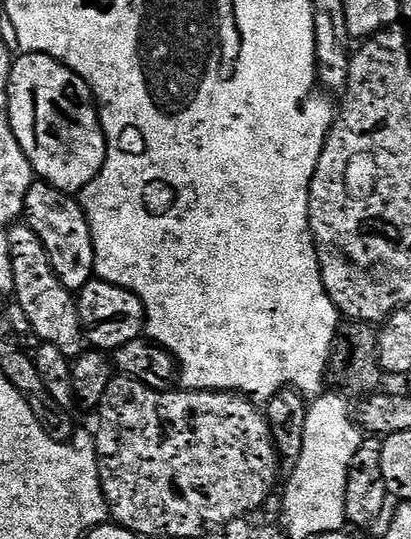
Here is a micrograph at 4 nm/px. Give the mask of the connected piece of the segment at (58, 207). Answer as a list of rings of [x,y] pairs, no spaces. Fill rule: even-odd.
[[[32,183],[31,189],[27,191],[25,223],[39,239],[39,244],[45,250],[51,269],[57,270],[56,278],[60,282],[65,282],[66,288],[75,278],[73,270],[79,270],[77,286],[84,288],[93,279],[95,255],[93,254],[91,231],[87,225],[87,215],[84,214],[78,199],[72,198],[66,192],[58,192],[49,184]]]

